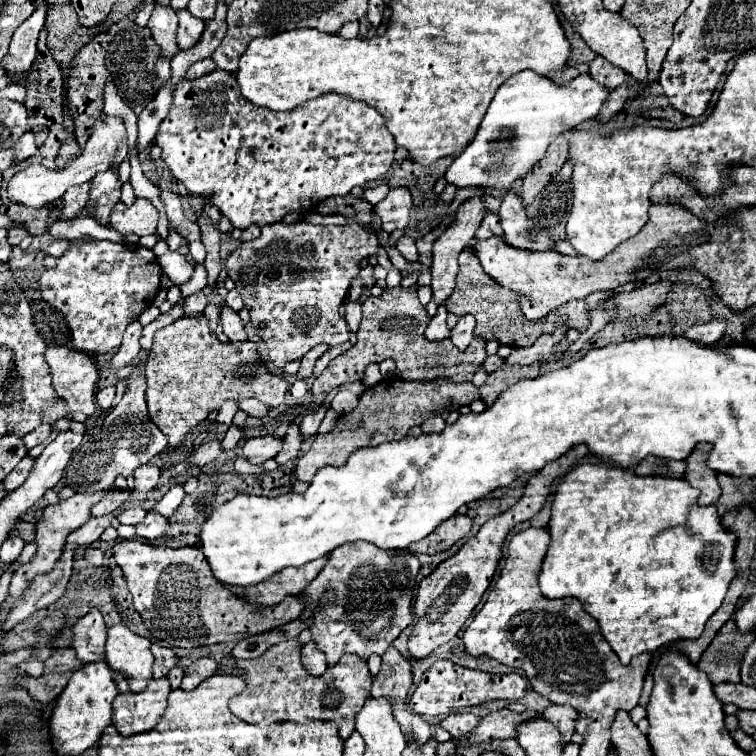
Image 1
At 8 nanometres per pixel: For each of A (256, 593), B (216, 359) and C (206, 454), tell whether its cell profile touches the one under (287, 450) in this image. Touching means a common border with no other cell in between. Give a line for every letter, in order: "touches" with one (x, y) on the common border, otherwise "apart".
A: apart
B: apart
C: apart

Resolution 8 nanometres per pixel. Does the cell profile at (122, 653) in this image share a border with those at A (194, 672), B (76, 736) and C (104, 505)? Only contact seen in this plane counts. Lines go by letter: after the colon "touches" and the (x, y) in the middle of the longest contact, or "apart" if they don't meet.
A: apart
B: touches (109, 664)
C: apart

